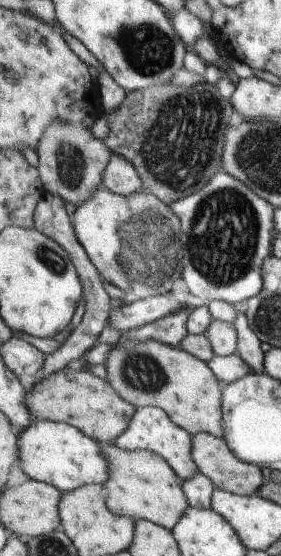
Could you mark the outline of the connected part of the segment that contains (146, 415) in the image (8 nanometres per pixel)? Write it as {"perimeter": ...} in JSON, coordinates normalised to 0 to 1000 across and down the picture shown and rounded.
{"perimeter":[[[516,730],[488,732],[459,770],[416,791],[413,799],[441,809],[530,809],[573,817],[630,847],[651,863],[690,860],[712,845],[687,826],[687,782],[623,761],[605,746],[569,732]]]}

